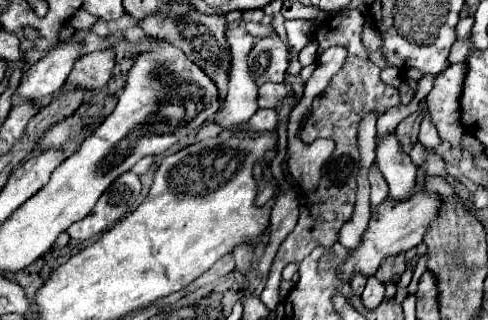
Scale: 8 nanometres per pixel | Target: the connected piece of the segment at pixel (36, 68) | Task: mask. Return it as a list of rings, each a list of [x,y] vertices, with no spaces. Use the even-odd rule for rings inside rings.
[[[73,42],[59,44],[45,58],[31,64],[31,68],[23,74],[21,84],[17,88],[19,98],[37,100],[47,94],[57,94],[65,84],[83,46],[85,44],[73,44]]]

